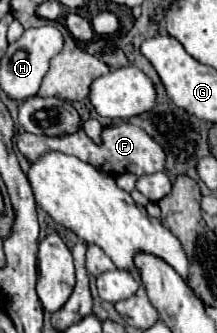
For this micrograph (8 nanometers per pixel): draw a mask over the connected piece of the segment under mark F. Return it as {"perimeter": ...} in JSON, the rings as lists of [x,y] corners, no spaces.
{"perimeter":[[[115,124],[115,126],[105,128],[101,146],[93,144],[83,130],[79,130],[71,136],[65,136],[65,138],[57,138],[57,136],[55,138],[45,138],[45,136],[35,136],[35,134],[29,134],[29,132],[21,132],[17,136],[17,146],[25,154],[27,160],[37,160],[41,154],[45,154],[49,150],[59,150],[63,154],[73,154],[79,160],[89,162],[95,168],[99,168],[99,170],[103,170],[111,176],[119,176],[119,174],[125,174],[125,172],[133,172],[137,176],[143,176],[143,174],[159,172],[165,166],[163,148],[151,136],[147,136],[141,128],[137,128],[133,124]]]}

